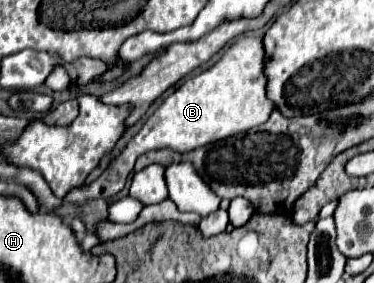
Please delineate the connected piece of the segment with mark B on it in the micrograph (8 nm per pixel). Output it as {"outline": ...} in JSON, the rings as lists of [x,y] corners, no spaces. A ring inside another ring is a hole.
{"outline":[[[240,38],[212,68],[204,70],[196,78],[188,78],[176,92],[172,92],[162,102],[162,106],[146,120],[142,130],[128,142],[122,154],[110,162],[104,174],[89,185],[72,189],[66,200],[80,204],[84,200],[108,199],[114,196],[124,188],[126,176],[134,168],[134,160],[148,150],[170,146],[176,152],[190,152],[264,124],[270,118],[270,112],[276,108],[274,102],[266,96],[266,82],[268,80],[264,78],[262,38]]]}

